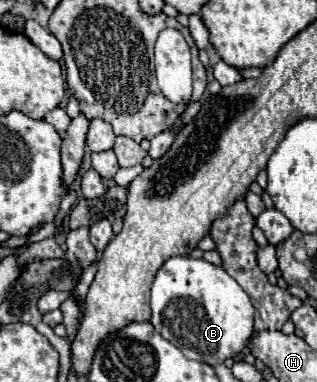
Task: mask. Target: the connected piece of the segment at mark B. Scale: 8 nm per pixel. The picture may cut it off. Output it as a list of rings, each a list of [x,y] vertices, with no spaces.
[[[171,257],[169,261],[165,261],[165,265],[157,271],[151,287],[151,309],[153,309],[151,323],[155,331],[169,343],[179,347],[183,355],[191,361],[219,365],[225,359],[241,353],[253,335],[253,305],[249,295],[223,267],[215,267],[203,259]]]

